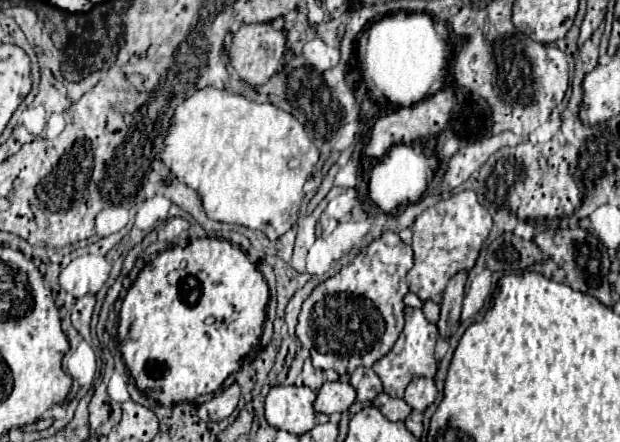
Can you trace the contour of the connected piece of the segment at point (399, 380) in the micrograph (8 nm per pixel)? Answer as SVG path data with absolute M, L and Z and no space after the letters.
M406 307L404 311L406 315L406 325L404 331L400 333L396 345L392 347L392 351L382 357L372 369L374 373L380 377L382 385L384 385L384 393L388 393L390 397L402 397L408 383L412 381L412 377L416 375L424 375L424 377L434 377L434 369L436 369L436 361L434 361L434 347L438 341L438 329L436 325L428 323L424 313L420 309L412 309Z

